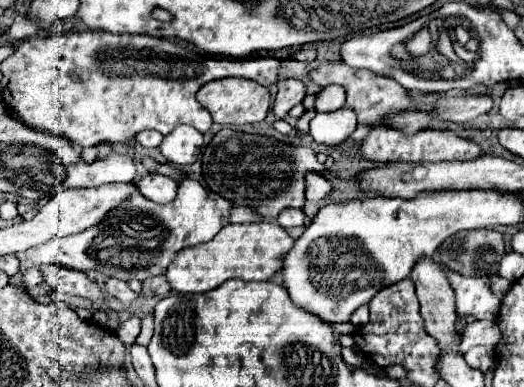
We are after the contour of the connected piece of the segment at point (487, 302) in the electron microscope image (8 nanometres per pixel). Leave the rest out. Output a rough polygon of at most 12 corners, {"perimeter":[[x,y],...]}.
{"perimeter":[[447,277],[459,315],[497,319],[501,300],[489,277]]}

